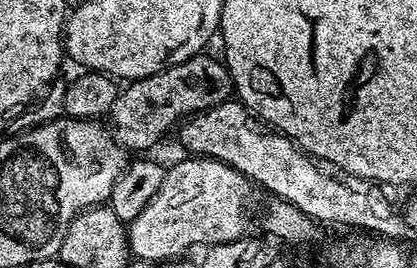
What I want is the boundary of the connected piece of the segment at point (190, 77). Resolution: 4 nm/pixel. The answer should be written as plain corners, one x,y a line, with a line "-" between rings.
194,55
180,65
133,80
119,92
110,119
117,129
117,138
129,150
154,146
167,133
168,128
172,126
172,129
180,120
227,102
233,96
230,71
219,58
216,60
209,55

